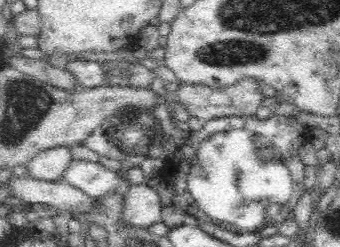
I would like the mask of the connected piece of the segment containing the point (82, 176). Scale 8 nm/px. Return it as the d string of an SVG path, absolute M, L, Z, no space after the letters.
M72 159L63 170L61 179L92 199L101 198L111 190L125 194L135 184L145 185L149 178L143 175L140 165L133 164L128 179L123 181L117 173L107 169L101 163Z

